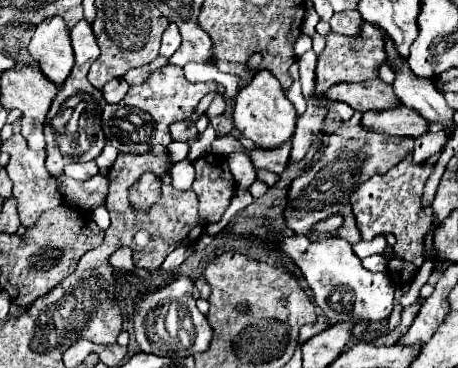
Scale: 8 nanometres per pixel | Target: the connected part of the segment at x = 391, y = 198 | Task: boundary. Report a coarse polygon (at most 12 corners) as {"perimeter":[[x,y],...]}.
{"perimeter":[[412,157],[354,191],[362,237],[394,233],[398,285],[426,259],[432,167]]}

